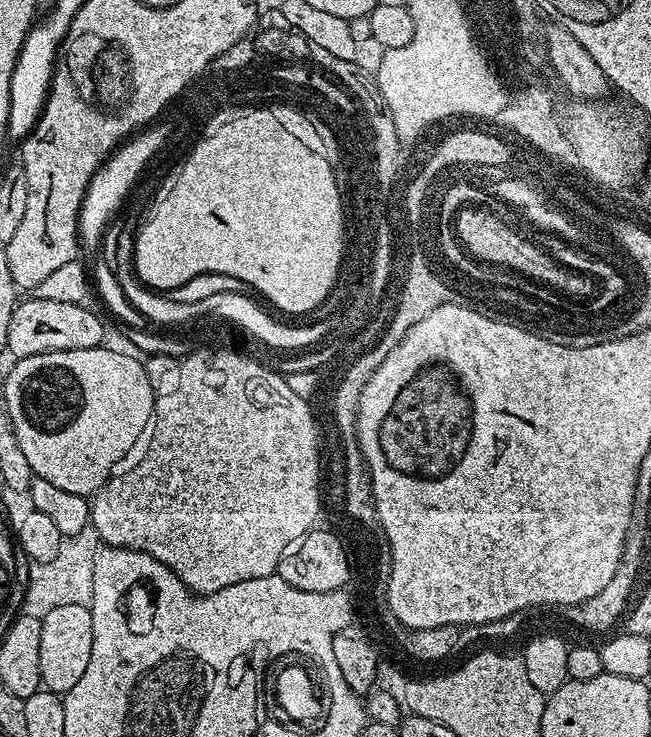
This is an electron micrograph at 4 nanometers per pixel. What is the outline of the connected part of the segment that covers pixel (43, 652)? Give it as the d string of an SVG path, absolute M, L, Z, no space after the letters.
M89 605L54 606L54 610L43 613L40 629L42 642L38 645L40 683L49 692L63 694L78 683L86 665L90 663L90 646L94 646L92 610Z

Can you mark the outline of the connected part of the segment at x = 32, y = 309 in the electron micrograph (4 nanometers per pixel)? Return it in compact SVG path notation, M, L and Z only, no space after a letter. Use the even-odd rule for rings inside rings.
M32 296L17 303L14 314L10 314L10 328L6 330L7 355L21 360L43 352L99 348L105 343L104 324L83 303L52 302Z

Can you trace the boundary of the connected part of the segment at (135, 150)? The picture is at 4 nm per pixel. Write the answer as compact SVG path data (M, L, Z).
M153 123L140 131L137 131L130 139L124 141L113 153L111 153L92 175L91 182L88 183L87 192L83 196L82 206L79 210L79 222L77 224L77 239L79 245L84 249L96 249L101 245L108 225L113 220L114 213L118 207L118 202L122 194L126 192L128 184L132 182L134 174L142 166L142 162L158 148L158 144L164 140L166 128L158 127Z

